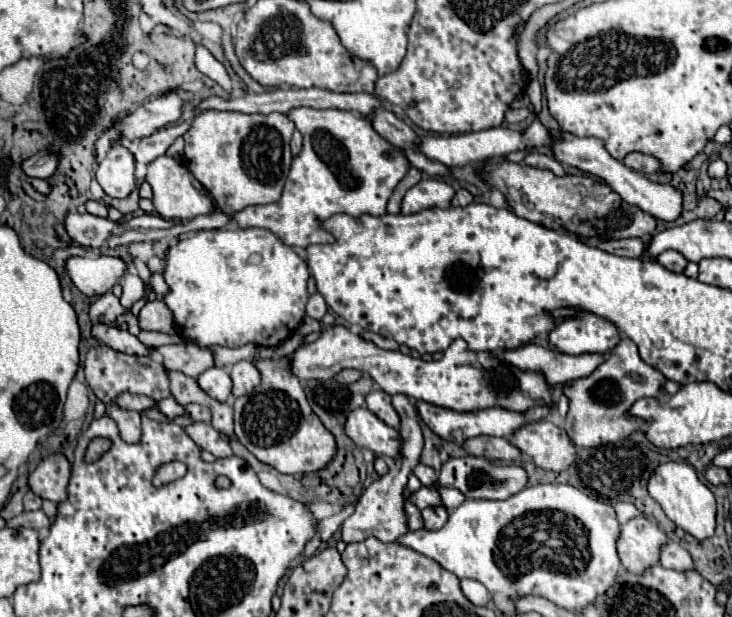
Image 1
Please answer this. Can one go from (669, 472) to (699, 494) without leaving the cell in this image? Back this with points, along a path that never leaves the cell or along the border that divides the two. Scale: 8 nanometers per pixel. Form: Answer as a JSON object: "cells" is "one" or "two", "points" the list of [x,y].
{"cells":"one","points":[[684,486]]}

